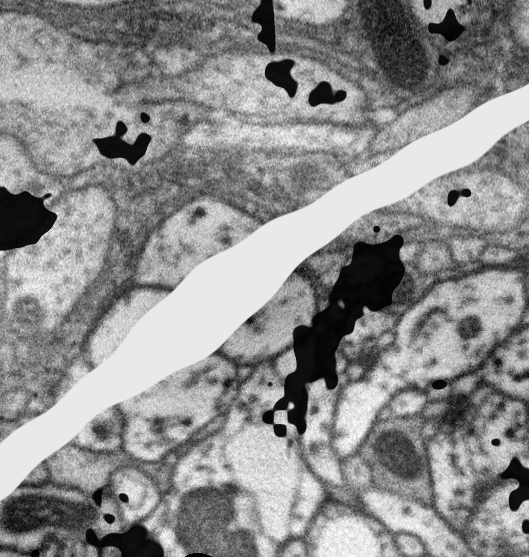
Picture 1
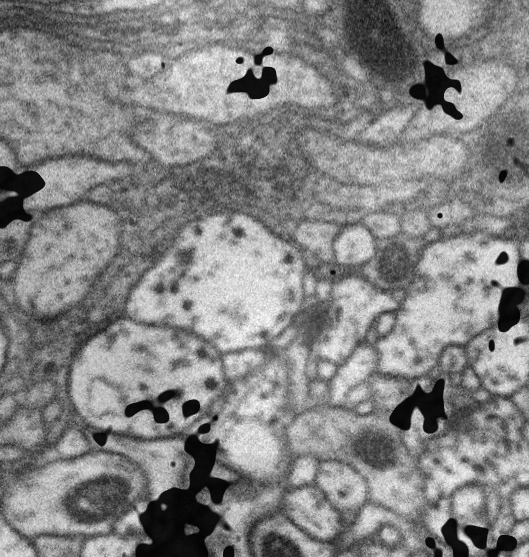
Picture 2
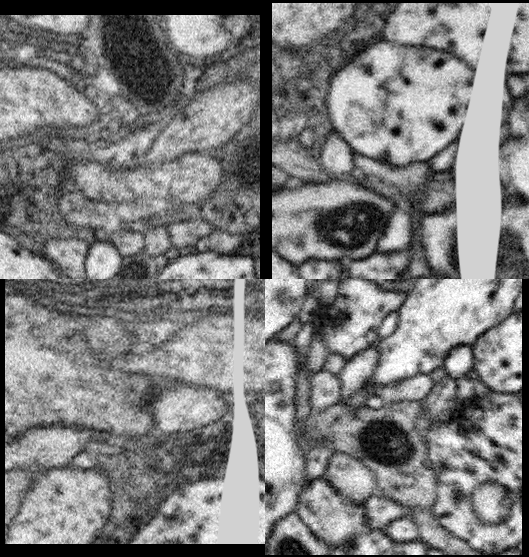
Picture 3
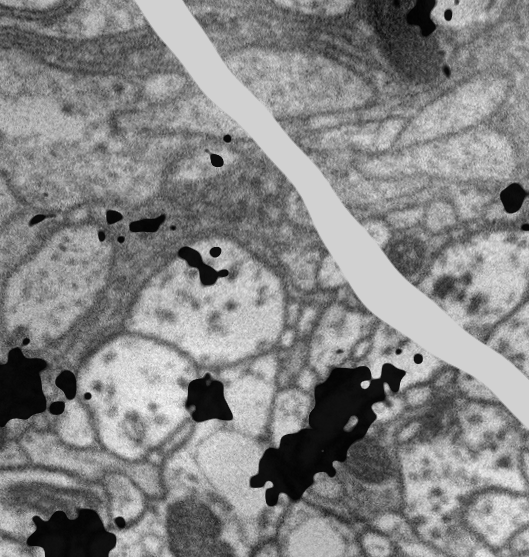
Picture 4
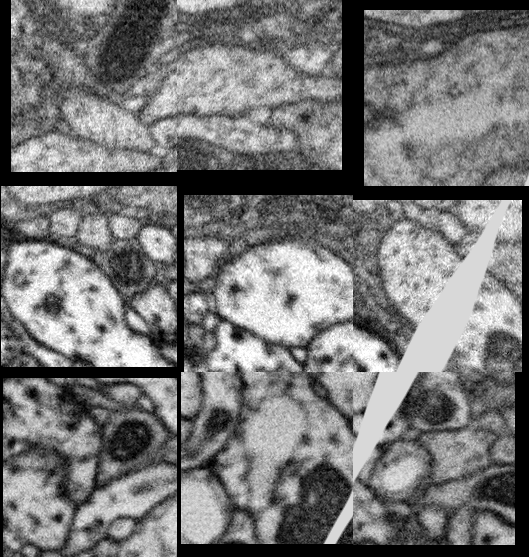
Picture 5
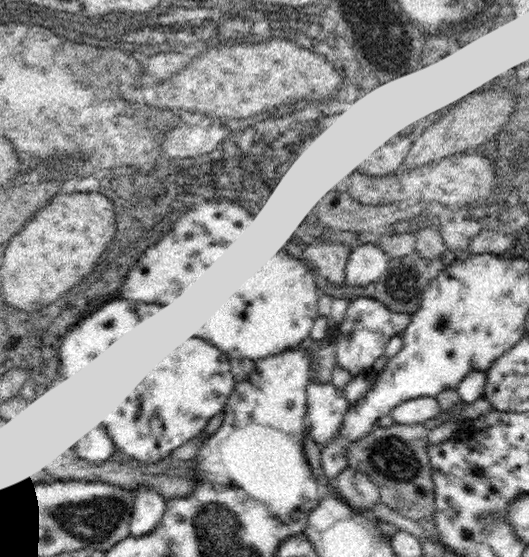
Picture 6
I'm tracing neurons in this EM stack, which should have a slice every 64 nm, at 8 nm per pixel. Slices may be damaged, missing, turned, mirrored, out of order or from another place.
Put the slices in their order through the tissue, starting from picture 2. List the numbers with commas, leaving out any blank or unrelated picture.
2, 3, 6, 4, 1, 5

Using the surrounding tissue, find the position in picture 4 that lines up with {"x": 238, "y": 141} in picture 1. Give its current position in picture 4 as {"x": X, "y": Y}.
{"x": 241, "y": 173}

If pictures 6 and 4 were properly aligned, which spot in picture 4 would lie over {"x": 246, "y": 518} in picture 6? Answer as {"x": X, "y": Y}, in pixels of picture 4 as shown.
{"x": 221, "y": 523}

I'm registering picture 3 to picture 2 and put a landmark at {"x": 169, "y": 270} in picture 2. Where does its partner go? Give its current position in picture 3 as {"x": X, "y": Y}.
{"x": 153, "y": 535}

